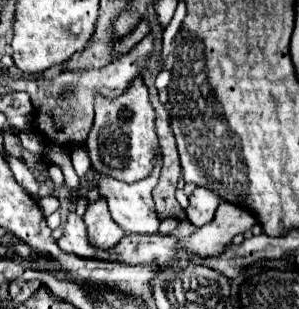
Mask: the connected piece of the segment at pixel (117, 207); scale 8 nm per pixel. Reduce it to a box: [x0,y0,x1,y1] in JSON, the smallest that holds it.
[96,146,162,234]

